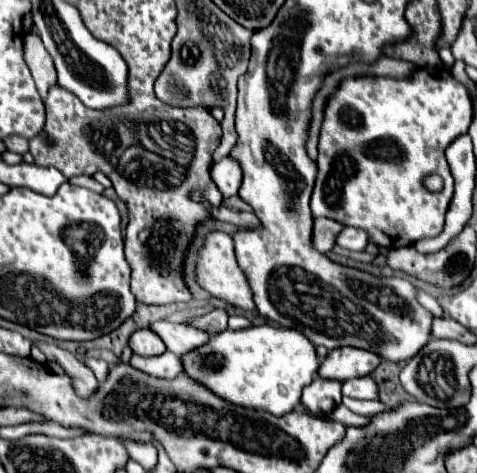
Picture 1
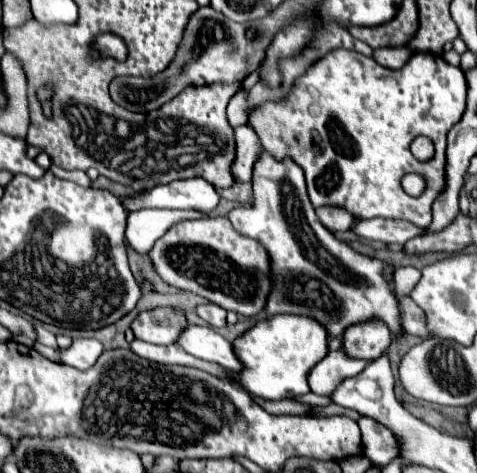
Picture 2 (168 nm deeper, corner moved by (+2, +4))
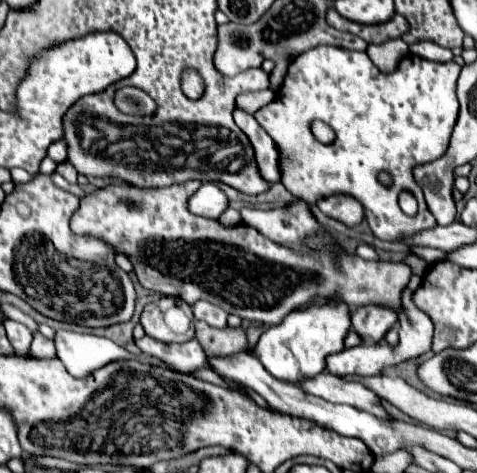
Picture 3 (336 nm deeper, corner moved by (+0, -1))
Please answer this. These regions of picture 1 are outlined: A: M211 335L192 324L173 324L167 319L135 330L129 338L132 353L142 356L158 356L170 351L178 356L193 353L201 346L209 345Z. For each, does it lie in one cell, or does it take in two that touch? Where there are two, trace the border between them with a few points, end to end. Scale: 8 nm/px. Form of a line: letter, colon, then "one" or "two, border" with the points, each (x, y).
A: two, border (149, 328), (163, 341), (167, 350)

